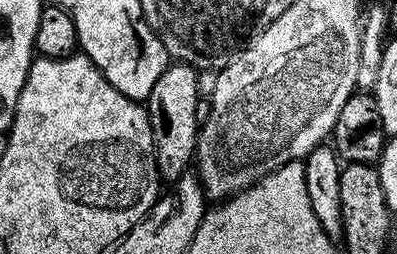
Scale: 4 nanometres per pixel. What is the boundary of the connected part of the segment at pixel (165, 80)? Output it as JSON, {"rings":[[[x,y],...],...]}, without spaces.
{"rings":[[[170,63],[166,65],[163,75],[159,75],[155,87],[151,87],[151,95],[147,102],[157,156],[157,170],[169,183],[180,179],[195,161],[199,132],[197,103],[203,97],[197,77],[199,77],[198,70],[192,65]]]}

